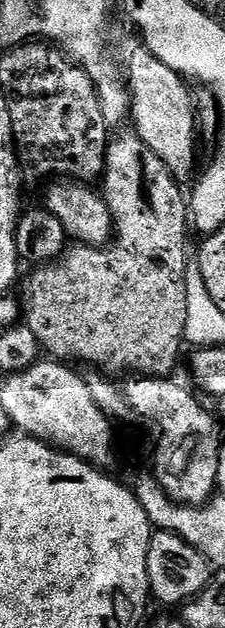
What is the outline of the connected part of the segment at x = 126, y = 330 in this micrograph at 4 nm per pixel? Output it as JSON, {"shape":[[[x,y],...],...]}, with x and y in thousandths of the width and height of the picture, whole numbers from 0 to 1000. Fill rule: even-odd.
{"shape":[[[591,210],[547,213],[529,221],[498,225],[476,236],[476,269],[449,285],[449,314],[476,325],[502,355],[502,384],[444,395],[333,389],[311,393],[258,414],[191,420],[120,449],[120,481],[111,478],[111,516],[164,535],[178,553],[209,557],[231,572],[293,573],[302,578],[373,576],[427,591],[476,599],[649,599],[658,602],[738,602],[773,597],[778,581],[796,576],[796,562],[822,553],[813,524],[822,522],[822,490],[831,489],[831,360],[840,366],[840,322],[822,314],[800,291],[733,268],[733,261],[698,248],[698,242],[667,239]]]}

